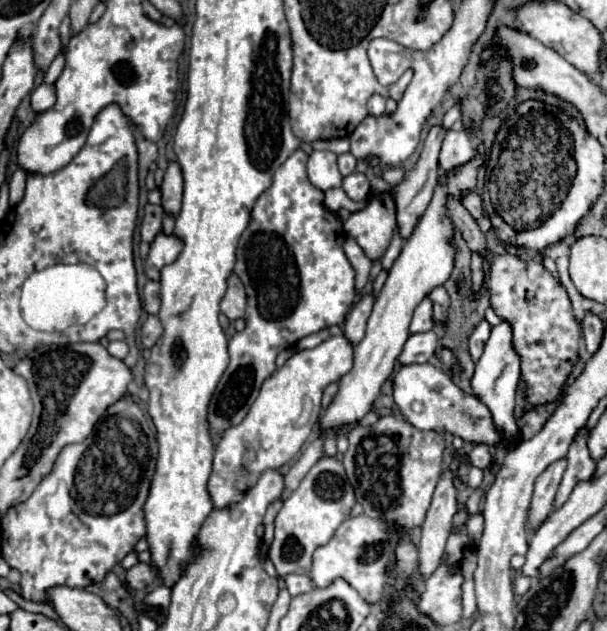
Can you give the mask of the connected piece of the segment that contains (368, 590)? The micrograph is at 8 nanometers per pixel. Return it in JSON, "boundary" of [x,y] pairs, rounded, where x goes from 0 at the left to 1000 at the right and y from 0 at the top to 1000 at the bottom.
{"boundary":[[[591,816],[582,823],[568,823],[542,861],[529,864],[516,876],[516,899],[509,914],[519,930],[542,930],[555,914],[568,918],[608,959],[618,959],[631,946],[631,930],[641,924],[638,899],[647,883],[647,867],[661,851],[657,842],[644,838],[644,854],[634,826],[608,823],[605,816]]]}

